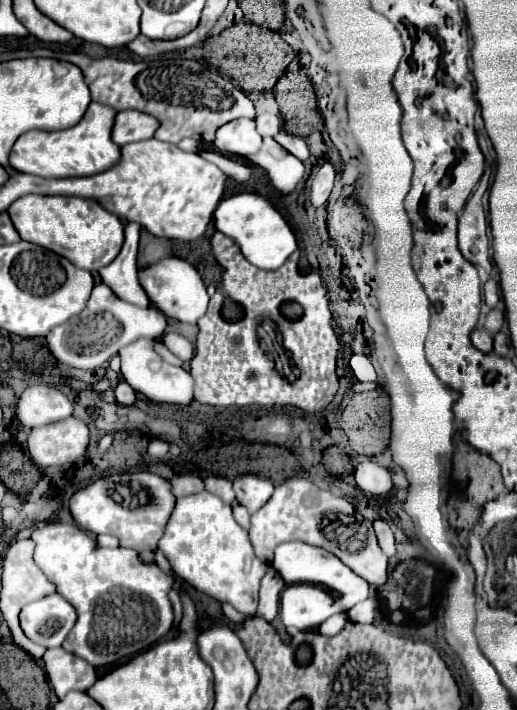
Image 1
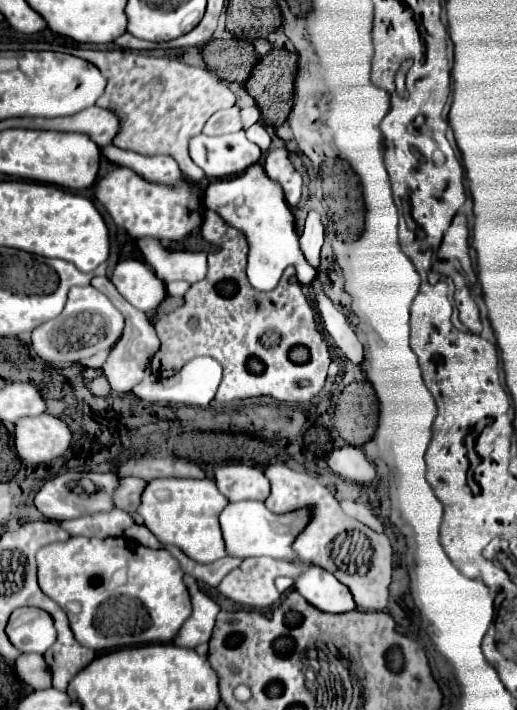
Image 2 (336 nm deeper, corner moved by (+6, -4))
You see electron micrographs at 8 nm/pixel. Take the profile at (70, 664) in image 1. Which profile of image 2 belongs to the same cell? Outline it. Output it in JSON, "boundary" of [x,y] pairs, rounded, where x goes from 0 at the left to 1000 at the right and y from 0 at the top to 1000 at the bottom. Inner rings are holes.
{"boundary":[[[52,920],[33,925],[29,931],[29,948],[33,954],[52,962],[64,970],[91,970],[99,968],[99,948],[95,939],[75,920]]]}

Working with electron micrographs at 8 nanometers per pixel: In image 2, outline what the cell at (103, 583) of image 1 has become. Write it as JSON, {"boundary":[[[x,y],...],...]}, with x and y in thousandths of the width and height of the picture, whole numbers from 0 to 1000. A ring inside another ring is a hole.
{"boundary":[[[133,756],[130,762],[79,770],[72,776],[72,801],[75,827],[91,841],[99,841],[122,858],[141,846],[157,852],[153,863],[130,863],[137,889],[157,908],[184,917],[277,906],[327,906],[369,866],[369,844],[354,821],[354,804],[346,790],[323,773],[288,773],[242,756]]]}

